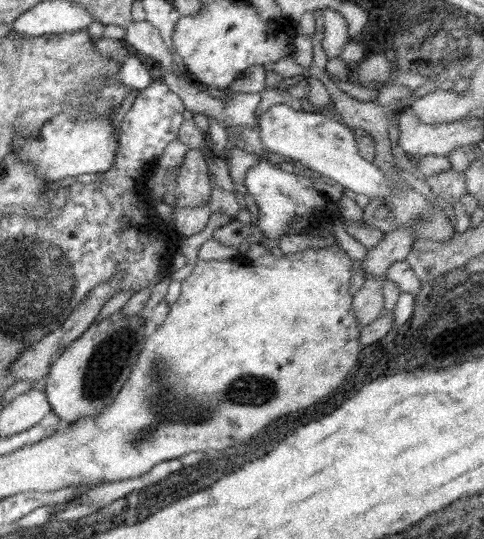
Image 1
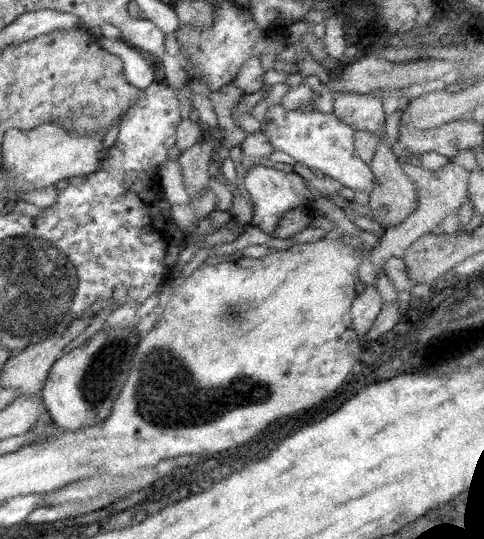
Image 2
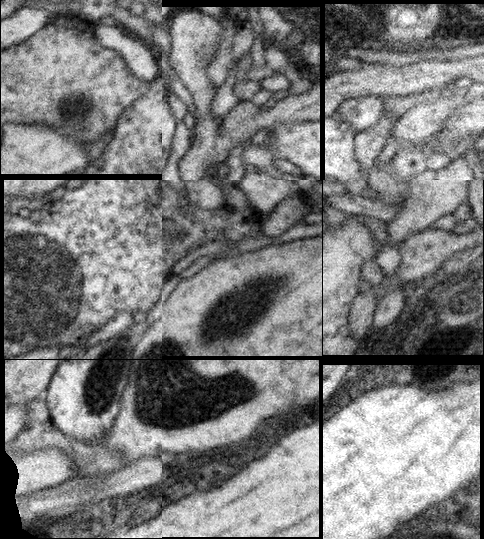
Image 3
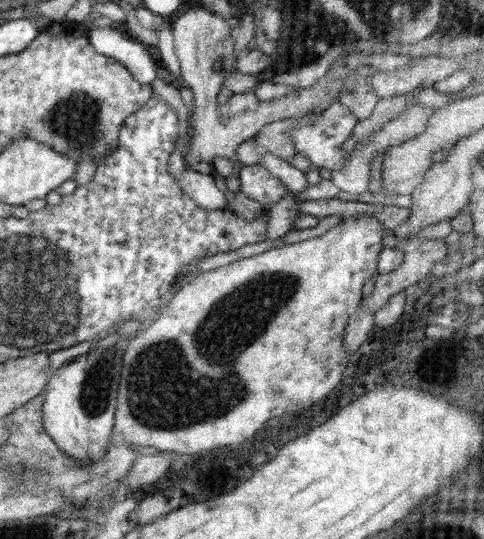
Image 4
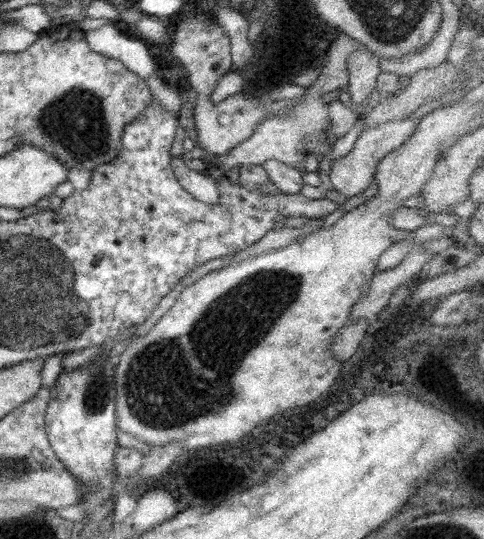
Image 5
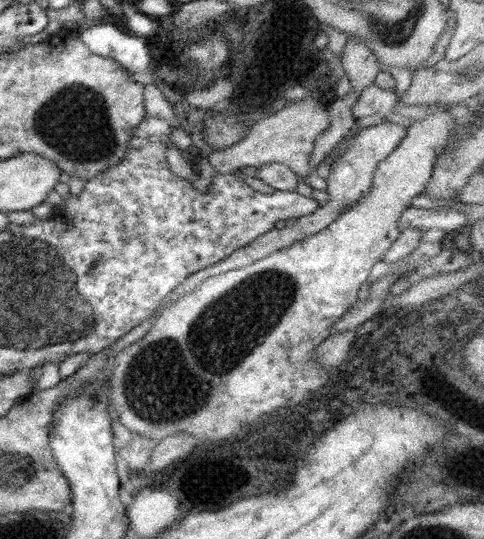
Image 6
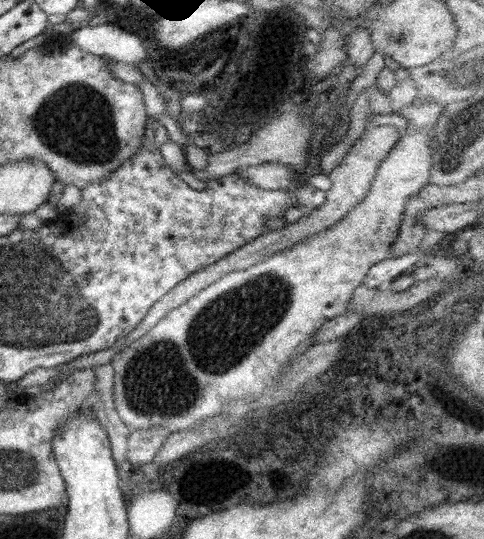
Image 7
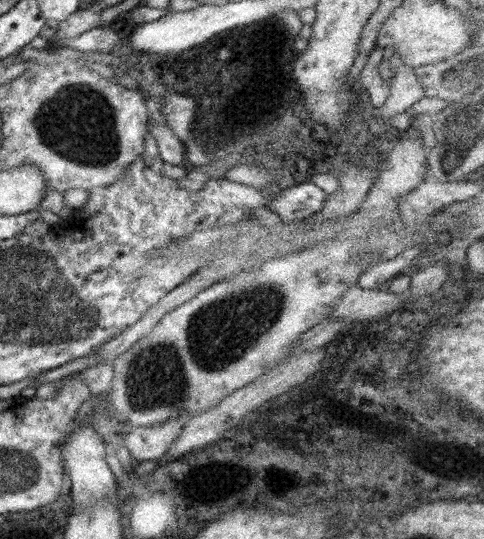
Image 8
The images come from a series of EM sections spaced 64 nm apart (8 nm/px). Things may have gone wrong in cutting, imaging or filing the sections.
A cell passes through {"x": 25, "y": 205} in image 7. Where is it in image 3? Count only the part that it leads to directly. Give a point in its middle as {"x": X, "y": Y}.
{"x": 30, "y": 157}

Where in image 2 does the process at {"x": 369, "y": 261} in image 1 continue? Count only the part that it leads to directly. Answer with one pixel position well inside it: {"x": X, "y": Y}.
{"x": 439, "y": 193}

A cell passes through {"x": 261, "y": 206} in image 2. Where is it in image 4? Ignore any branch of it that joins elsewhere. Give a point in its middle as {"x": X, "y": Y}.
{"x": 255, "y": 181}

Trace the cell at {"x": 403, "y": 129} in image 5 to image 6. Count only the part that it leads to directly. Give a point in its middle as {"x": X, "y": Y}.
{"x": 351, "y": 176}

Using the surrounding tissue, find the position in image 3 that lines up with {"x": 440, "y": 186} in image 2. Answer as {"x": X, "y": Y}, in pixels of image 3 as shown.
{"x": 439, "y": 181}

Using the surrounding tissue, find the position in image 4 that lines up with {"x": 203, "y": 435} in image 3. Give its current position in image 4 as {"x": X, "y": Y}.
{"x": 207, "y": 437}

